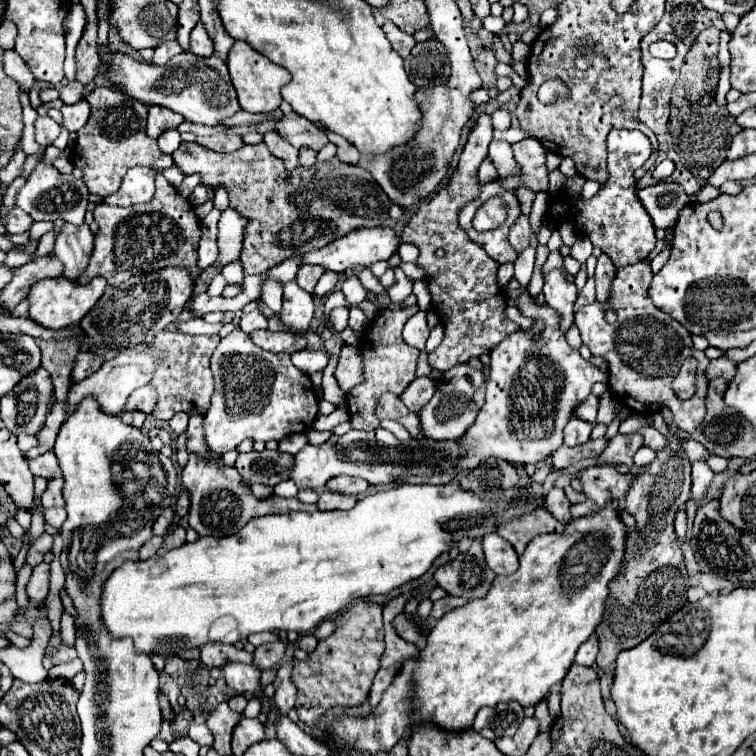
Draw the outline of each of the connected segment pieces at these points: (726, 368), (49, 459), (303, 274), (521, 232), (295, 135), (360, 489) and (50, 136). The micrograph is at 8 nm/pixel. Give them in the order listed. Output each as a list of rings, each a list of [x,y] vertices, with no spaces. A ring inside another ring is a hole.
[[[718,357],[718,359],[710,361],[706,373],[708,373],[710,379],[712,379],[712,377],[724,377],[724,379],[730,381],[730,379],[734,379],[736,367],[738,367],[736,361],[732,361],[732,359],[728,359],[728,357]]]
[[[54,451],[42,453],[42,455],[38,455],[36,459],[32,459],[32,461],[30,461],[30,469],[32,469],[34,475],[46,477],[46,479],[52,479],[52,477],[60,475],[60,467],[58,467],[58,459],[56,459]]]
[[[302,265],[298,275],[296,275],[296,281],[304,291],[312,293],[322,275],[324,275],[324,269],[320,265]]]
[[[520,215],[516,223],[512,225],[509,231],[508,240],[510,245],[520,254],[528,245],[530,245],[531,227],[528,215]]]
[[[288,113],[282,119],[278,119],[274,131],[282,139],[286,139],[290,145],[294,145],[298,151],[304,147],[320,151],[328,143],[326,133],[322,129],[318,129],[314,123],[300,117],[298,113]]]
[[[332,477],[326,483],[326,489],[336,491],[336,493],[344,493],[344,495],[362,495],[362,493],[366,493],[368,487],[370,485],[358,477]]]
[[[38,117],[36,123],[34,123],[34,127],[36,127],[36,141],[38,141],[40,145],[44,145],[44,147],[52,145],[54,139],[60,135],[60,129],[62,129],[62,127],[60,127],[56,121],[52,121],[50,117]]]

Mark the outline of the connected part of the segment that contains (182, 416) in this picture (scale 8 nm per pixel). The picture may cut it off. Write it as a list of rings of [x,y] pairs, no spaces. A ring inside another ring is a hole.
[[[176,413],[176,415],[170,419],[170,429],[174,431],[174,437],[178,437],[180,433],[186,431],[188,419],[190,419],[190,417],[186,417],[186,413]]]

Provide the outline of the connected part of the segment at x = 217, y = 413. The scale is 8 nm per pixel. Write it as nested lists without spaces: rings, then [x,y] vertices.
[[[234,329],[218,343],[212,355],[212,373],[216,381],[216,391],[212,395],[212,405],[204,415],[204,441],[212,455],[222,455],[230,449],[236,449],[236,445],[244,439],[266,443],[272,439],[282,441],[284,437],[294,433],[306,433],[312,429],[312,423],[318,417],[318,397],[314,393],[310,377],[292,365],[290,355],[276,355],[260,349],[252,343],[250,335],[242,333],[240,329]]]

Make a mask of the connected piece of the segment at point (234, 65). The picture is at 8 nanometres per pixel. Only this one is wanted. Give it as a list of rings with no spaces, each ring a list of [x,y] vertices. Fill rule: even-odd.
[[[234,41],[232,49],[228,53],[228,69],[230,69],[230,77],[232,77],[232,83],[238,93],[240,107],[244,111],[268,115],[280,107],[280,103],[282,103],[280,89],[282,89],[282,85],[286,85],[290,81],[290,73],[286,69],[282,69],[280,65],[266,59],[262,53],[258,53],[246,41]]]

